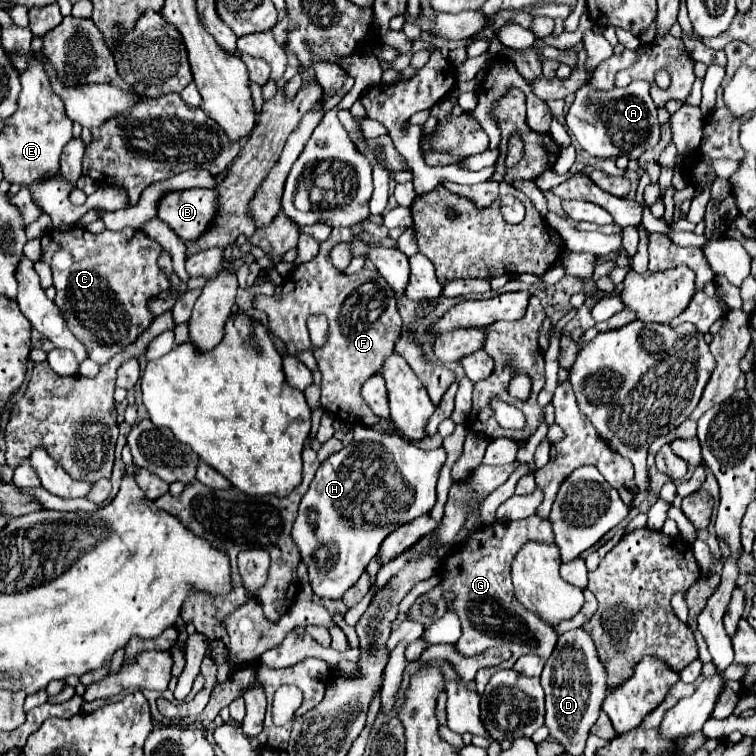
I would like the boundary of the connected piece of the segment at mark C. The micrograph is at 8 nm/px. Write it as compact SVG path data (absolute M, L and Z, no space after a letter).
M82 225L70 227L64 231L48 231L42 237L42 261L52 267L56 299L54 303L62 311L68 329L72 335L86 347L90 359L98 365L104 365L110 357L120 353L126 345L134 343L152 323L152 313L148 311L148 303L170 287L170 281L158 267L158 255L162 247L146 237L140 229L120 229L120 231L102 231L98 235L88 233Z

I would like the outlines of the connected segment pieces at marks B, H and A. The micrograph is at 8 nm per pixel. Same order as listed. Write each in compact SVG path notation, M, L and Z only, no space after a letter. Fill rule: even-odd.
M184 189L166 193L158 201L158 217L182 239L192 241L200 237L214 213L216 213L216 191L214 189Z
M352 425L350 429L354 435L352 443L320 465L300 503L298 519L290 533L308 567L314 593L320 599L332 601L342 599L358 581L372 561L370 553L376 553L376 547L380 547L384 539L384 533L368 527L370 511L384 513L380 521L386 525L404 525L430 513L436 503L436 481L446 461L446 451L442 447L422 451L394 433L380 433L362 425ZM370 493L384 493L384 499L370 507ZM370 539L374 541L374 549L370 547Z
M632 81L624 89L614 87L610 91L600 91L586 83L576 91L576 99L564 115L566 127L576 137L580 147L594 157L616 159L620 155L628 155L630 159L638 159L660 139L660 123L656 117L658 109L648 89L650 83L646 81Z

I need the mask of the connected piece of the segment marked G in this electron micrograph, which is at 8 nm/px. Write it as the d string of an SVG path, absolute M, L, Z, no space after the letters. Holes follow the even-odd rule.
M532 515L522 521L510 521L508 525L496 523L494 527L484 527L480 545L474 549L460 549L456 555L460 557L448 557L442 565L442 585L438 585L434 591L428 591L426 595L440 597L444 591L452 591L456 595L454 599L454 611L460 617L462 623L462 637L458 639L458 651L464 655L478 655L484 649L490 649L494 645L508 645L512 649L512 657L502 663L504 667L512 667L518 657L536 653L542 659L548 659L556 645L556 633L552 625L546 625L538 615L530 611L516 611L524 609L514 593L512 593L512 579L510 579L510 563L518 549L526 541L544 541L552 543L552 525L550 521L542 521L542 517ZM502 613L508 613L508 617L502 617ZM520 613L520 615L516 615Z

